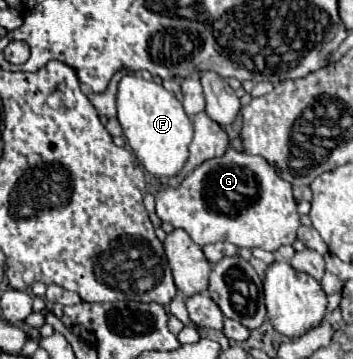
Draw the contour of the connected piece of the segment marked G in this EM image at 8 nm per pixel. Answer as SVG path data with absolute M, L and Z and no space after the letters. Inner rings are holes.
M228 147L224 155L208 159L192 169L178 187L164 187L156 193L156 209L162 221L172 223L174 227L184 229L194 243L200 247L208 243L216 243L220 239L234 243L236 247L254 249L260 247L264 251L278 251L282 245L292 245L296 241L296 231L300 227L300 215L296 209L296 199L292 193L292 185L280 177L278 169L270 165L260 155L246 155Z

